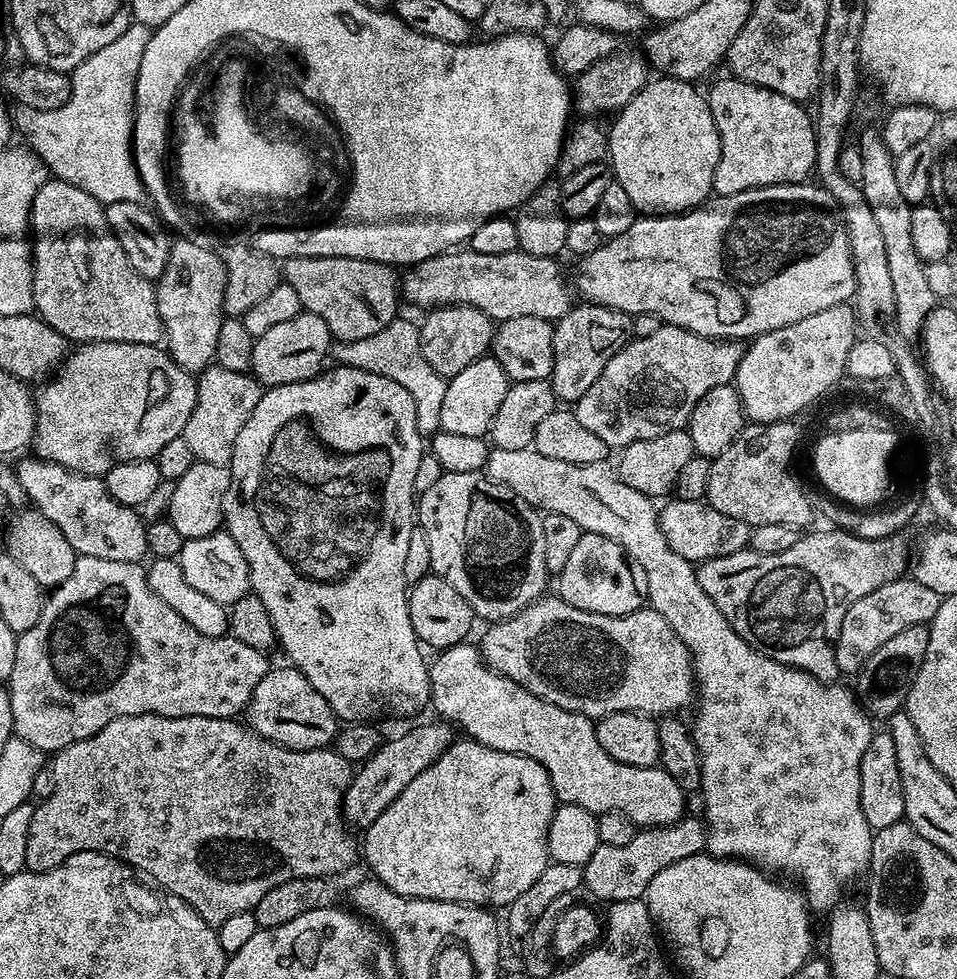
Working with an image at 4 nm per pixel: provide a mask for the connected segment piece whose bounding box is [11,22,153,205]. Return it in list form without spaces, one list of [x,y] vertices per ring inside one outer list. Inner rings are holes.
[[[135,22],[128,25],[110,46],[90,54],[71,72],[72,93],[66,106],[58,110],[34,110],[16,104],[12,127],[25,136],[27,147],[48,167],[57,180],[65,180],[90,194],[100,204],[141,202],[146,193],[132,158],[132,114],[136,95],[136,75],[142,64],[146,42],[153,29]]]

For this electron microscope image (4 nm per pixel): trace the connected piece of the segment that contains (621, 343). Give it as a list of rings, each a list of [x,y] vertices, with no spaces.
[[[580,302],[573,306],[563,318],[555,321],[554,366],[550,383],[557,401],[575,402],[598,382],[598,374],[606,370],[606,362],[622,350],[632,336],[632,317],[627,312],[603,308],[600,304]]]

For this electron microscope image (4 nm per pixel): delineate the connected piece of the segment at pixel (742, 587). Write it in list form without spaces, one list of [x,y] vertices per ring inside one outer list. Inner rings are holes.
[[[841,530],[830,531],[809,531],[801,535],[800,540],[790,546],[790,550],[782,550],[782,554],[745,550],[705,560],[699,565],[696,574],[702,590],[710,594],[710,602],[722,610],[726,622],[730,622],[732,629],[749,646],[766,654],[766,658],[784,664],[787,668],[802,670],[821,682],[841,679],[842,673],[836,661],[836,643],[846,618],[846,610],[850,610],[854,602],[866,598],[866,594],[878,590],[889,580],[901,579],[910,568],[910,548],[908,552],[900,538],[867,540]]]

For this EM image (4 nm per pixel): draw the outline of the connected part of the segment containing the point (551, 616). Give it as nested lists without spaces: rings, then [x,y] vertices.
[[[548,594],[526,606],[508,620],[498,620],[481,640],[478,640],[484,663],[495,672],[518,682],[530,694],[558,706],[600,720],[619,712],[643,712],[653,718],[680,714],[694,700],[694,665],[688,648],[670,630],[670,622],[651,606],[625,616],[607,616],[578,610],[566,601]]]

